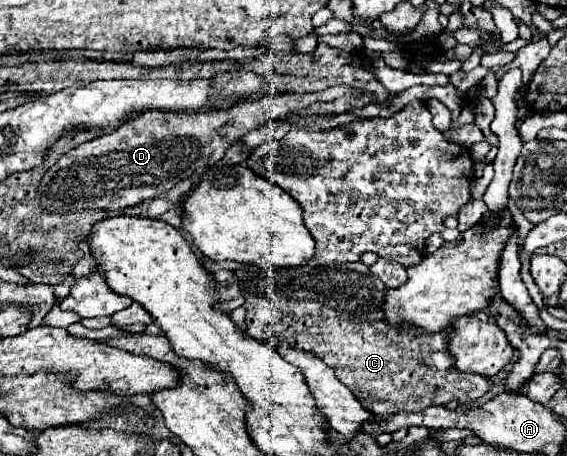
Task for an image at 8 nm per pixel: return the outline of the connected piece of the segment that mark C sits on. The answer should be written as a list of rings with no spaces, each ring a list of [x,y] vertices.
[[[362,262],[288,270],[250,266],[236,270],[236,276],[246,298],[248,334],[258,340],[276,338],[316,354],[374,416],[388,418],[400,410],[420,412],[430,406],[446,406],[452,400],[466,406],[492,388],[492,382],[480,374],[452,370],[444,332],[420,334],[408,326],[388,326],[380,314],[386,286]]]

